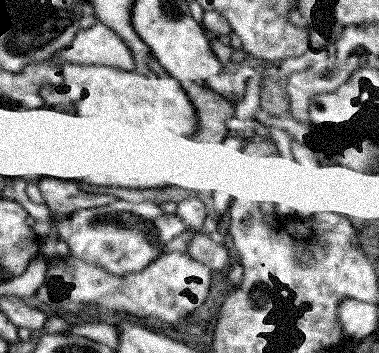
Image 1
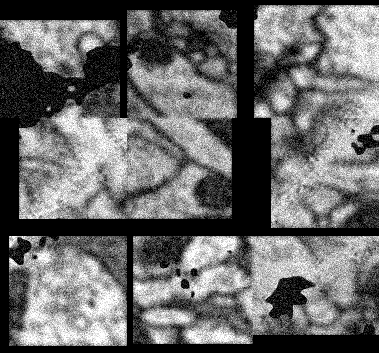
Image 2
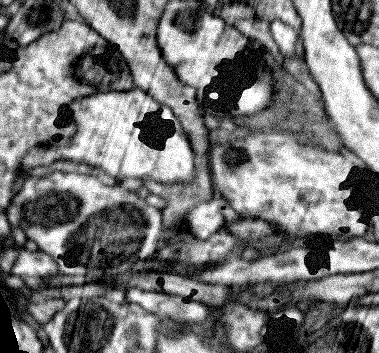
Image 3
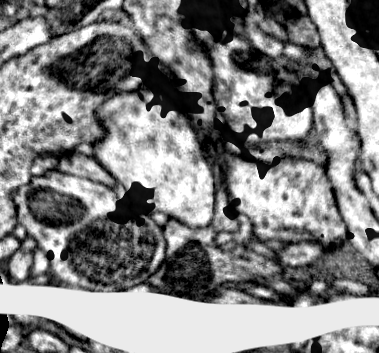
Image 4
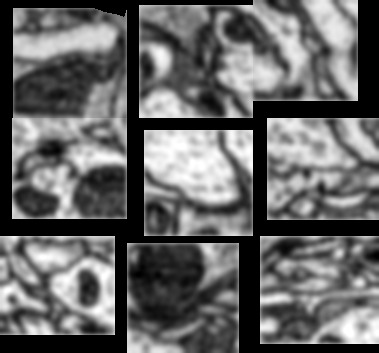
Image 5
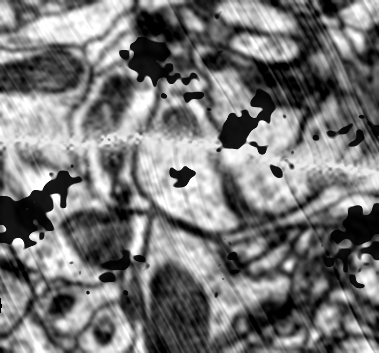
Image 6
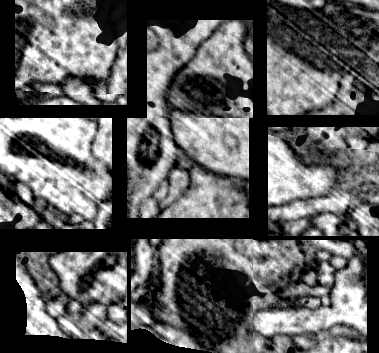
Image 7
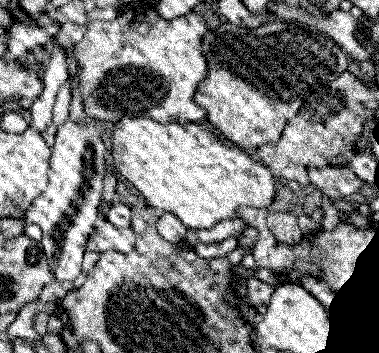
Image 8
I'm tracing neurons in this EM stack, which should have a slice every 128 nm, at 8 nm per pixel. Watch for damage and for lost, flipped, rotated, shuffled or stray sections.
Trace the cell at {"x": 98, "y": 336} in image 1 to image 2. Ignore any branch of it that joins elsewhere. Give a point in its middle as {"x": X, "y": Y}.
{"x": 162, "y": 317}

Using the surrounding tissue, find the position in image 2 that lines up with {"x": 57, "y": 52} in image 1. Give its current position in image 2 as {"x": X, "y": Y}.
{"x": 169, "y": 197}

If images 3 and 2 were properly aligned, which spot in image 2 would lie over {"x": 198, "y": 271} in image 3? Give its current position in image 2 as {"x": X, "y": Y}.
{"x": 233, "y": 276}

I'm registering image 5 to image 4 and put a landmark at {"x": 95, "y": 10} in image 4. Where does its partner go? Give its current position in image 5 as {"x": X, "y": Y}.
{"x": 77, "y": 38}

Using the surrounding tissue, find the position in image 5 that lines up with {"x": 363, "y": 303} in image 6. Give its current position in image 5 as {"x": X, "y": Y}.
{"x": 366, "y": 244}

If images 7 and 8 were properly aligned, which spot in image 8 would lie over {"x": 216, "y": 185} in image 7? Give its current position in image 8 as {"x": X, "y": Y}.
{"x": 153, "y": 220}

